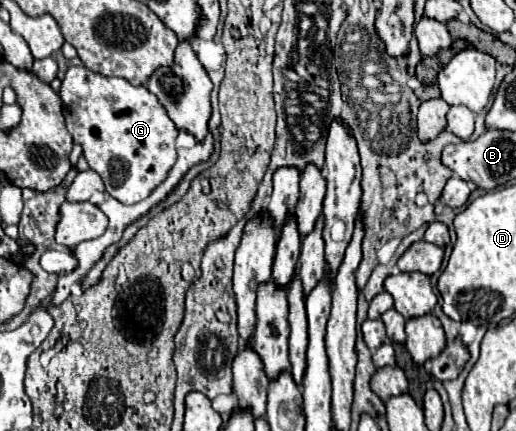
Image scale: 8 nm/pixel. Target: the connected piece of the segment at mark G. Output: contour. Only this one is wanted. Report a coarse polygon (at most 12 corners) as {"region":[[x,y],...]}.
{"region":[[67,67],[67,131],[133,205],[177,159],[145,85]]}

